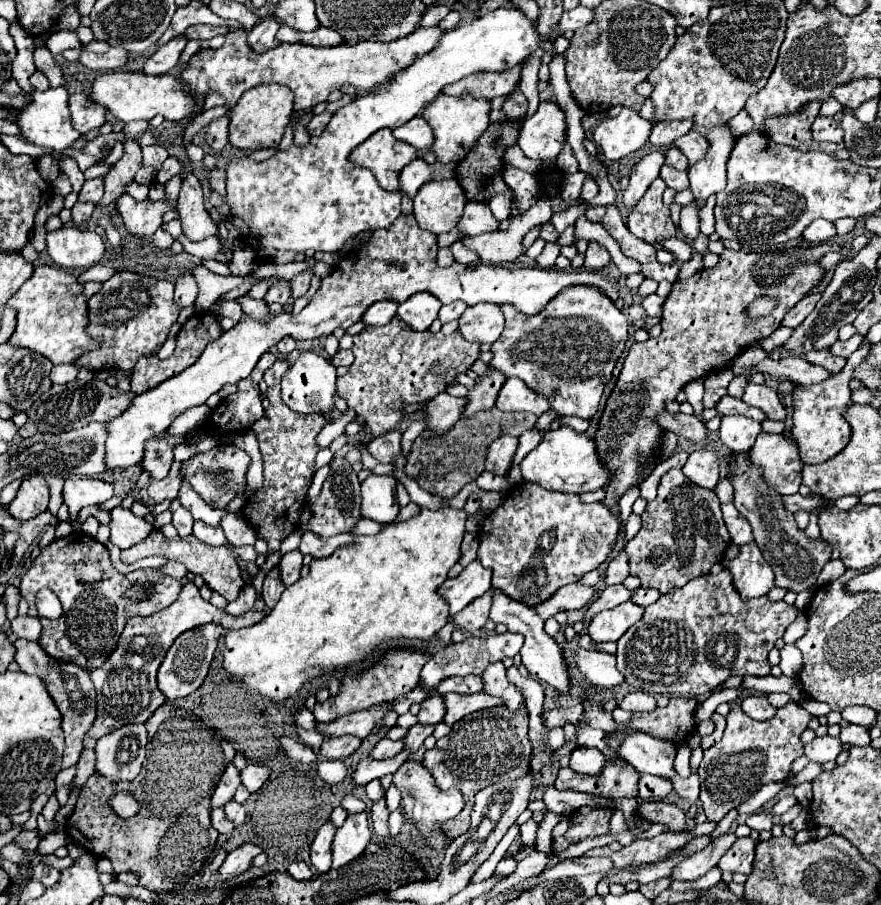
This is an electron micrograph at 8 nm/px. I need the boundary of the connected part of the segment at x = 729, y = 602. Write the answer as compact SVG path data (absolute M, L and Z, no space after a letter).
M729 569L719 575L701 575L683 587L663 593L653 605L645 607L645 615L625 637L617 641L617 669L625 675L625 681L649 695L677 693L677 695L703 695L719 687L731 675L769 675L767 655L775 647L775 641L783 637L785 629L795 621L797 607L785 601L771 601L767 595L757 599L743 599L733 585Z

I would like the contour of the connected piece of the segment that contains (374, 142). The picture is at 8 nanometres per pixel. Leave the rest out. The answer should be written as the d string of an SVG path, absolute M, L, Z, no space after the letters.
M391 129L373 133L367 141L357 145L351 153L351 161L359 167L369 169L377 183L387 191L399 189L401 169L419 157L419 151L405 141L397 141Z

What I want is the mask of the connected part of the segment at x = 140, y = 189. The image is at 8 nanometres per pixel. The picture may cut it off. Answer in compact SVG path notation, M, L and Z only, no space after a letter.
M133 182L127 186L126 193L129 193L135 200L144 201L148 199L149 187Z

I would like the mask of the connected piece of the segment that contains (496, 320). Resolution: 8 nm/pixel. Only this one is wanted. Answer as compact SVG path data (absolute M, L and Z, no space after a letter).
M477 303L459 317L459 331L467 341L493 343L503 331L503 313L495 303Z

